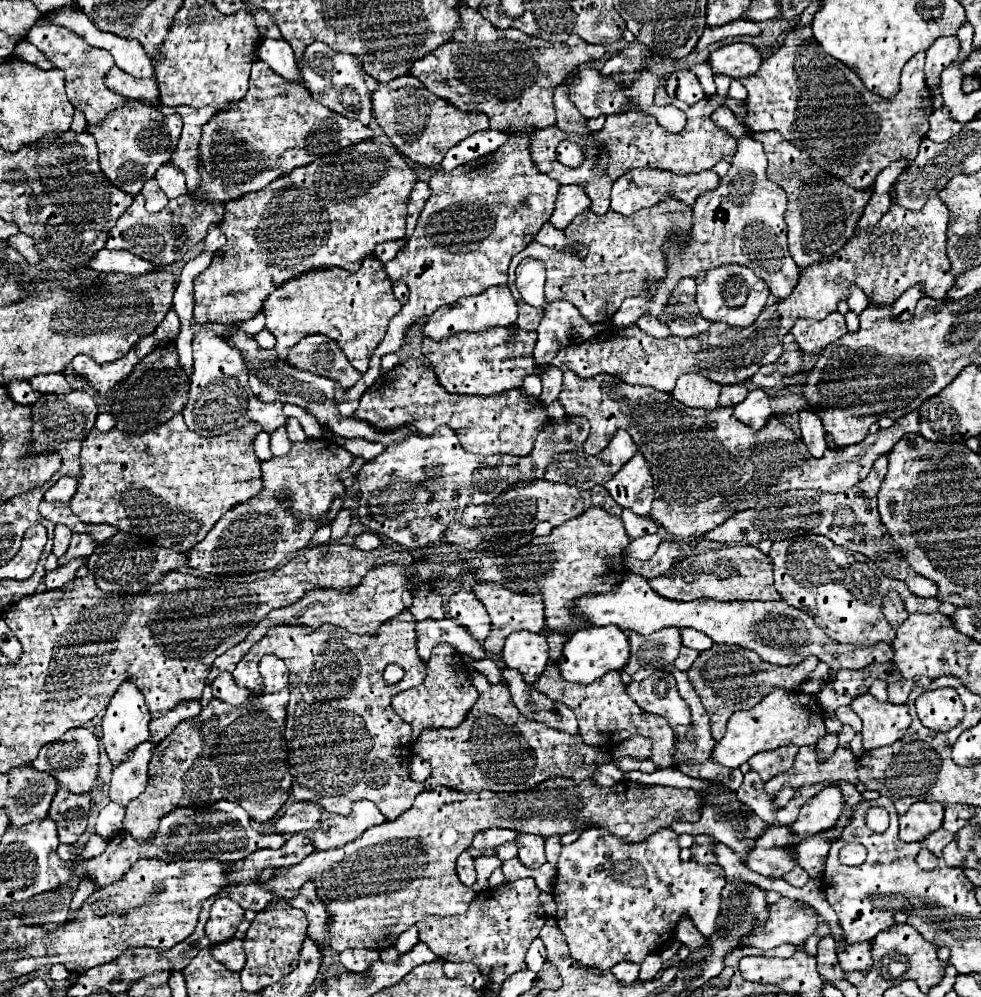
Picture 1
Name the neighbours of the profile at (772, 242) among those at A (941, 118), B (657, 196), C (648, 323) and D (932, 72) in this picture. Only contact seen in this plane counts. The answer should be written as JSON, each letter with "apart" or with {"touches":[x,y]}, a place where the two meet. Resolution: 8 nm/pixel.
{"A":"apart","B":{"touches":[706,192]},"C":{"touches":[647,315]},"D":"apart"}

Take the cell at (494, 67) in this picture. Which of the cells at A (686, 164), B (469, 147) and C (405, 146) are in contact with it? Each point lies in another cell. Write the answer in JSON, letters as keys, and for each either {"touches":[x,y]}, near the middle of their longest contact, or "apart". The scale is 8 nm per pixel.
{"A":{"touches":[542,129]},"B":{"touches":[499,130]},"C":{"touches":[448,101]}}

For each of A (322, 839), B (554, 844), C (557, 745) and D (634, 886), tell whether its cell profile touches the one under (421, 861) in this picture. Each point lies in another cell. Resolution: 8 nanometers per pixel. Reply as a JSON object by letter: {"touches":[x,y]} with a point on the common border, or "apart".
{"A":{"touches":[350,839]},"B":{"touches":[554,835]},"C":{"touches":[506,791]},"D":{"touches":[627,840]}}

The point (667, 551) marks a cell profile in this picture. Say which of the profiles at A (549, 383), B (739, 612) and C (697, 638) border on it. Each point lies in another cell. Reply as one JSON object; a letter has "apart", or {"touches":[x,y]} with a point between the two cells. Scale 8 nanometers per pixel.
{"A":"apart","B":{"touches":[637,574]},"C":"apart"}

